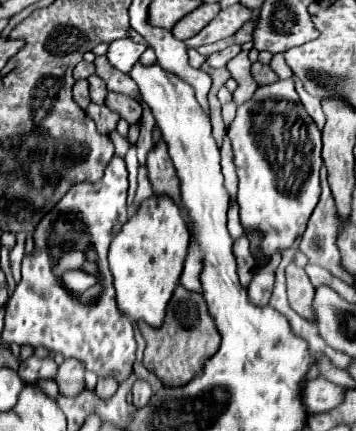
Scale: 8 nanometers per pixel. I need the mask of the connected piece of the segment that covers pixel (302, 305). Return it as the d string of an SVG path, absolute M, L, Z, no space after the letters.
M291 263L287 266L285 275L289 303L291 303L293 311L313 323L315 313L311 311L313 309L311 305L313 305L313 297L315 297L315 287L311 285L305 269Z

